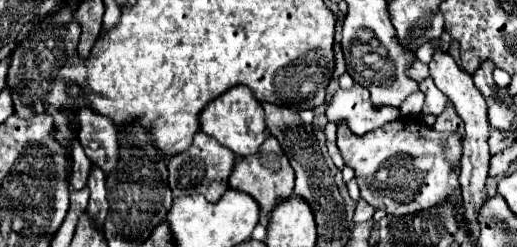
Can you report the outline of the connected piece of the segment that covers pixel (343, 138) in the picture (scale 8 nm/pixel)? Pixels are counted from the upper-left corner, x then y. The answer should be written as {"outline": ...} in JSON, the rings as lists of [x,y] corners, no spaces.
{"outline":[[[400,117],[394,123],[386,123],[366,135],[354,135],[346,123],[336,123],[336,143],[338,149],[346,161],[348,167],[356,171],[356,181],[362,191],[362,199],[368,201],[376,209],[384,209],[390,215],[402,217],[406,213],[430,209],[430,205],[436,205],[444,199],[452,199],[458,203],[458,223],[462,223],[462,199],[460,199],[460,189],[458,189],[458,171],[460,171],[460,155],[462,155],[462,145],[460,133],[440,133],[434,127],[428,127],[420,119],[416,121],[414,117]]]}

